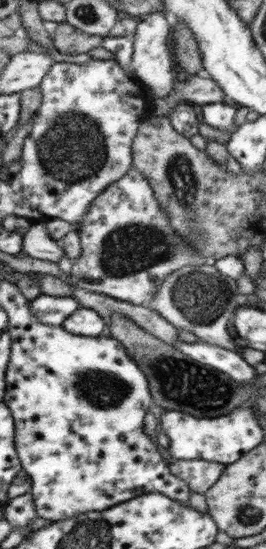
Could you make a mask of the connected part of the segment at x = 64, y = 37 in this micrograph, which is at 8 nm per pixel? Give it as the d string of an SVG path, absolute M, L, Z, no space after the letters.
M67 22L60 23L51 34L55 48L62 54L80 54L90 52L102 46L103 36L94 36L82 30L76 30Z

